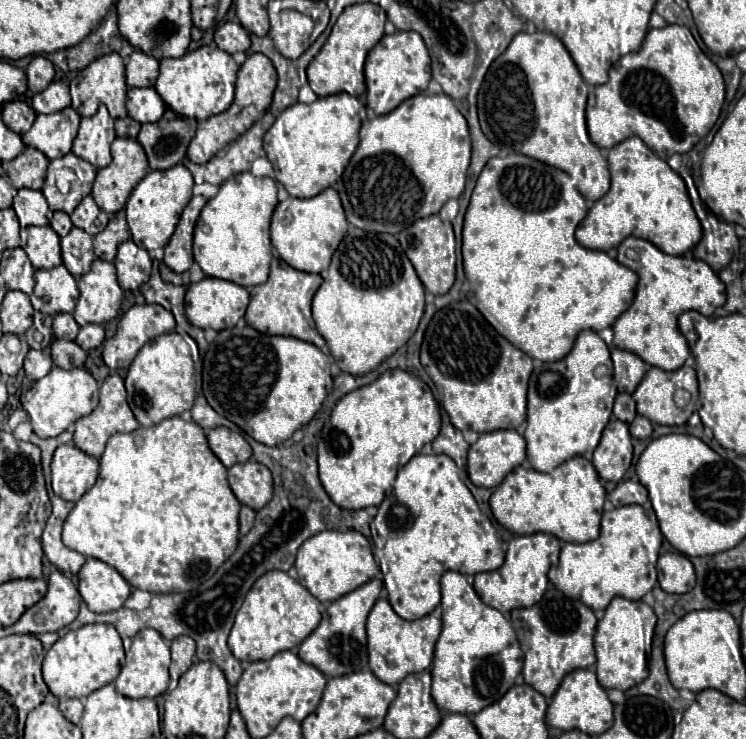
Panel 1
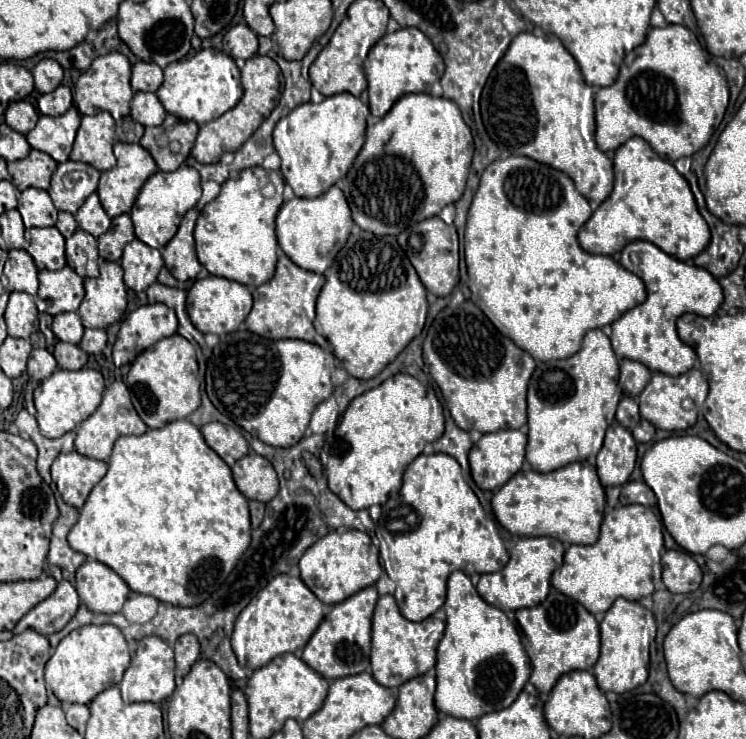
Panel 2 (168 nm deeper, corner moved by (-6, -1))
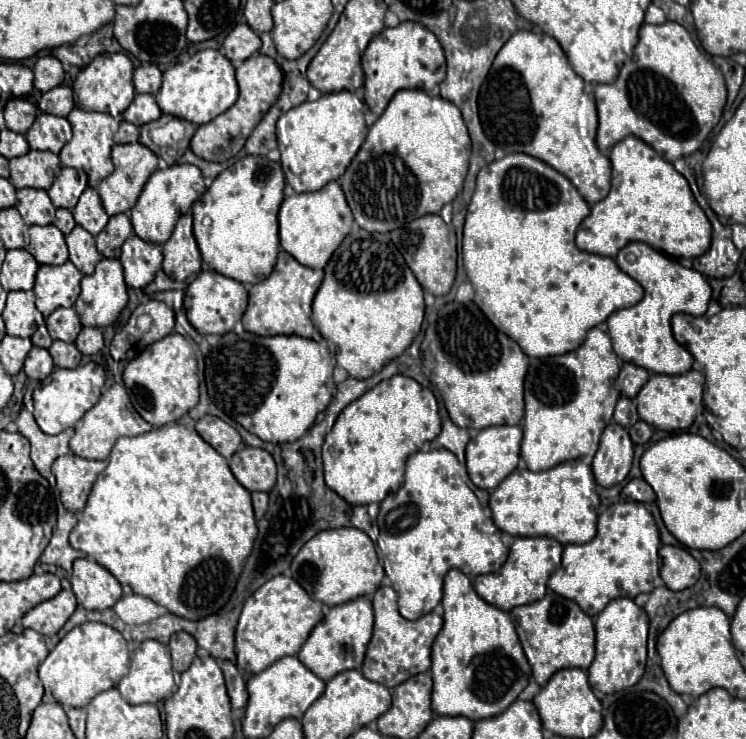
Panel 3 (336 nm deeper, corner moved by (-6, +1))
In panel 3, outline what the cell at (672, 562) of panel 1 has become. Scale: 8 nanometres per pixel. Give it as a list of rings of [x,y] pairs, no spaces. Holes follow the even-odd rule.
[[[661,545],[659,557],[661,557],[661,579],[671,591],[681,591],[697,583],[701,569],[685,547]]]

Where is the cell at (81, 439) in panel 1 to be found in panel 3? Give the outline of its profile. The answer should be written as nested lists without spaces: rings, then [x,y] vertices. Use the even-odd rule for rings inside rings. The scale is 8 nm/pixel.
[[[113,385],[109,391],[105,391],[95,407],[91,407],[85,417],[77,423],[75,435],[71,437],[71,451],[83,459],[107,459],[115,441],[123,435],[141,435],[151,431],[153,425],[149,425],[129,403],[129,395],[123,385]]]

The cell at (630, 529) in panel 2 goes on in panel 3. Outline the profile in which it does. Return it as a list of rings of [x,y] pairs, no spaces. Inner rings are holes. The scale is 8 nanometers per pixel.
[[[633,501],[613,503],[599,515],[597,535],[593,541],[585,545],[565,545],[561,567],[551,575],[547,587],[557,595],[575,601],[589,617],[595,617],[605,609],[605,605],[611,599],[617,597],[635,599],[639,593],[651,593],[656,587],[664,585],[660,578],[659,545],[661,541],[659,541],[655,519],[641,503],[633,503]]]

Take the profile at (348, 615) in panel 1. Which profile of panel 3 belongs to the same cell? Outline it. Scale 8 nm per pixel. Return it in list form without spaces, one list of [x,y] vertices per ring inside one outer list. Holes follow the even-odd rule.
[[[357,597],[349,603],[331,607],[327,617],[321,623],[315,625],[315,629],[311,631],[309,639],[305,641],[305,645],[301,647],[297,657],[319,679],[329,681],[331,677],[335,677],[341,671],[359,669],[363,665],[365,649],[371,641],[371,635],[373,635],[373,605],[371,605],[371,599],[369,597]]]

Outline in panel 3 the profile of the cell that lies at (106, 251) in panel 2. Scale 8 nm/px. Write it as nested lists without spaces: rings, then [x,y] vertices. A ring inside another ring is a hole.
[[[125,213],[113,215],[105,225],[105,229],[97,235],[97,251],[103,257],[117,259],[121,255],[121,245],[125,239],[129,239],[129,235],[133,235],[129,217]]]

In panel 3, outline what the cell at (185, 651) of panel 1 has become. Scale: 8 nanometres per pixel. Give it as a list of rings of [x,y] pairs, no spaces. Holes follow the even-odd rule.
[[[177,633],[169,641],[169,651],[171,651],[171,657],[173,657],[173,669],[182,673],[189,669],[191,661],[195,659],[197,643],[189,633]]]

